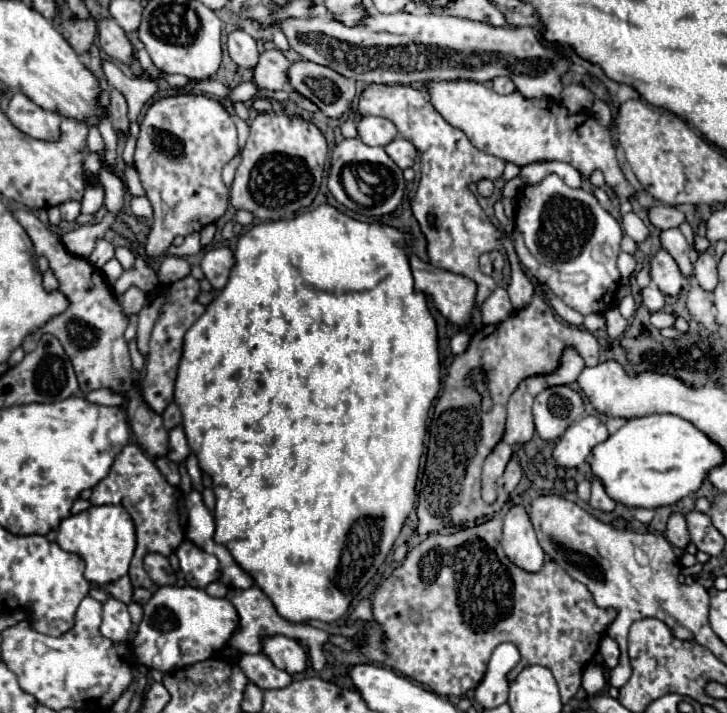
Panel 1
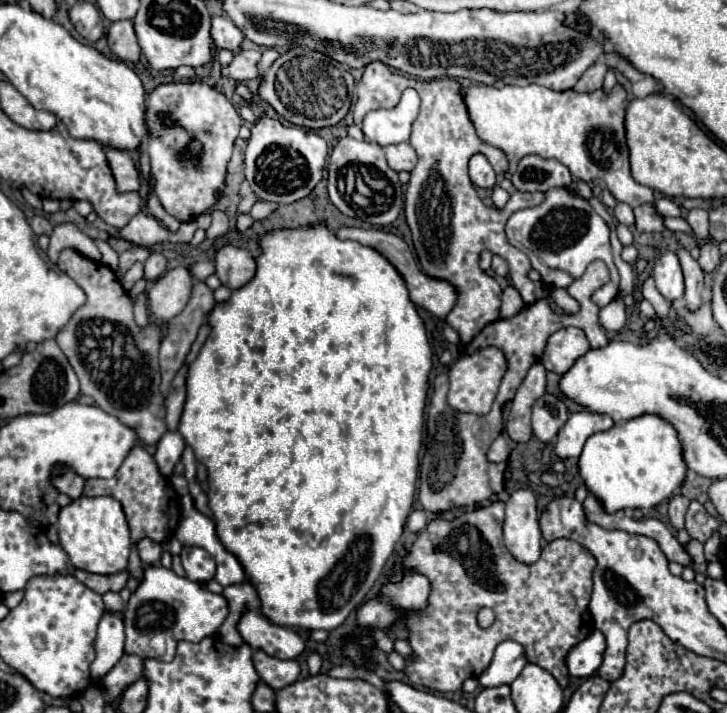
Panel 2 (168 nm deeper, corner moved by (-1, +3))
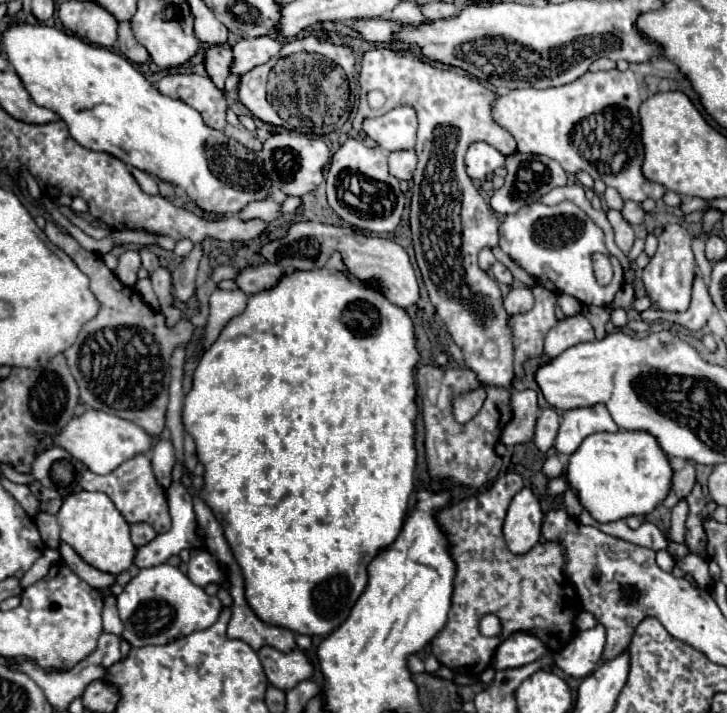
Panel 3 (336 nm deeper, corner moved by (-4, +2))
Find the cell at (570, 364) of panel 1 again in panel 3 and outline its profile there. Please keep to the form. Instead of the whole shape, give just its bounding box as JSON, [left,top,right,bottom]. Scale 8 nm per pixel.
[545,314,595,358]

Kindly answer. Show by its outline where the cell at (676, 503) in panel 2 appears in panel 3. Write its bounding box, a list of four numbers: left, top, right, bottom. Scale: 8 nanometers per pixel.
[663,462,695,508]

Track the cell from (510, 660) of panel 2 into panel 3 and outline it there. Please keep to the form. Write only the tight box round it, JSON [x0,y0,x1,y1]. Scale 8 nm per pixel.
[495,632,549,670]

